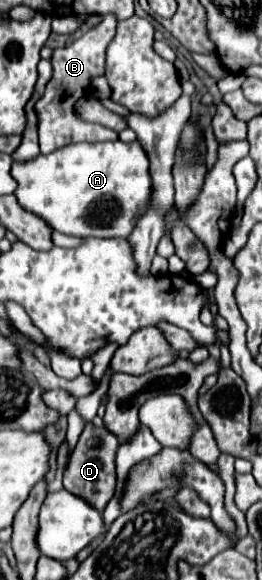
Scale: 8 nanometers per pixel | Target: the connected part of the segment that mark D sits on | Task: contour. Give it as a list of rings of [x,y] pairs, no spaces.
[[[87,423],[71,457],[67,463],[67,469],[63,473],[63,489],[71,491],[73,495],[85,499],[93,509],[103,511],[109,499],[115,495],[115,453],[117,453],[119,441],[109,431],[95,427],[93,423]]]

